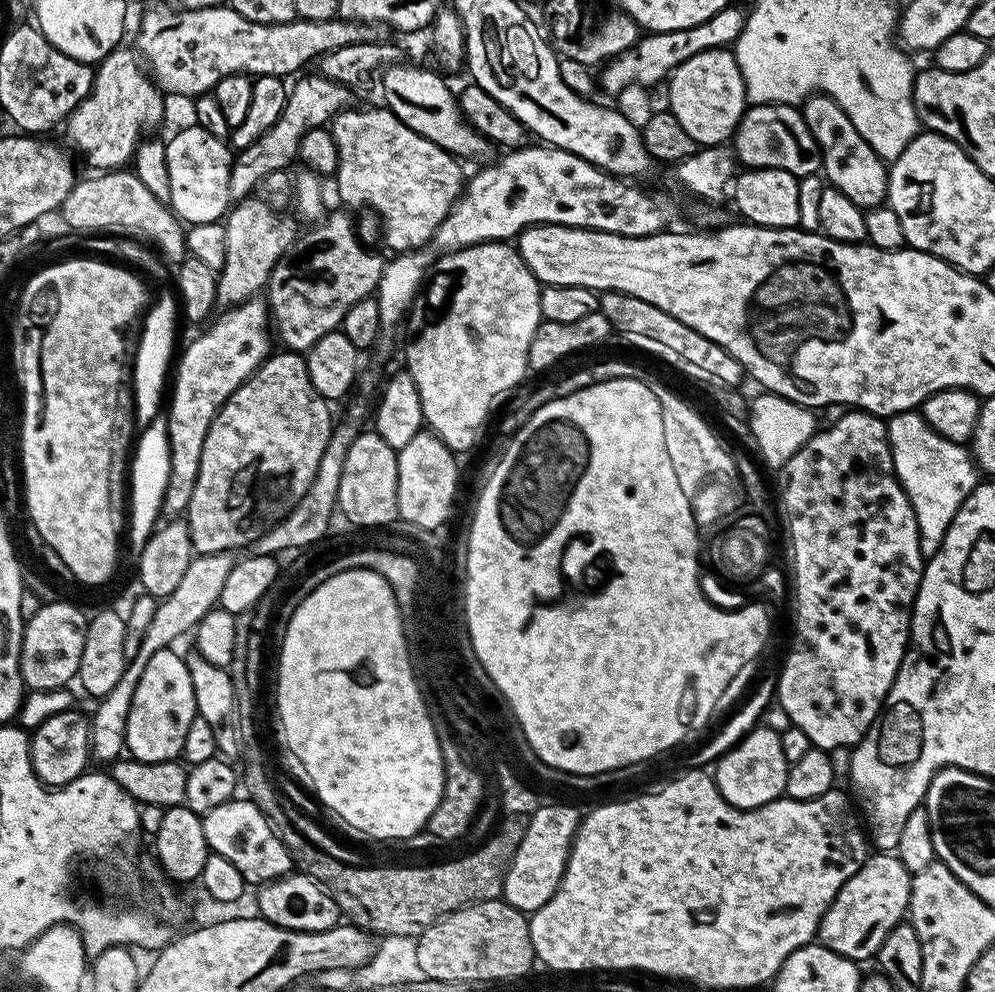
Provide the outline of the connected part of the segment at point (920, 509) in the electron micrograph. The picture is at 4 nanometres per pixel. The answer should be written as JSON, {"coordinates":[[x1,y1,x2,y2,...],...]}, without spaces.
{"coordinates":[[919,411,900,412,891,417,887,425,895,477,912,504,920,527,920,553,927,558,940,549,954,514,958,514,962,502,966,502,966,498,976,489,976,461,965,445,955,444,937,434]]}

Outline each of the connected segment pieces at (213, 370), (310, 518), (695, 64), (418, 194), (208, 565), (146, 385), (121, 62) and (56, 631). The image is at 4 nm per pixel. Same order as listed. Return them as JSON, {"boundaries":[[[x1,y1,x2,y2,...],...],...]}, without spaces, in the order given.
{"boundaries":[[[263,299,244,300,243,303,229,307,223,312,226,313,218,318,216,316,204,328,209,327,197,340,189,342,188,349,184,353,179,353,178,362,180,358,180,365,176,364,174,368,176,385,171,385,172,405,169,406,168,413,166,413,170,470,162,501,162,512,164,508,165,517,168,518,183,517,188,511,190,497,194,495,194,482,198,482,198,466,202,466,202,442,206,442,206,434,210,430,218,410,228,400,228,396,234,394,234,390,238,390,238,386,245,384,259,370,260,365,268,359,273,351,272,340,274,344,274,336,270,331,270,309]],[[354,401,348,408,344,420,333,427,330,442,327,443,326,450,323,451,322,461,319,462,319,468,315,474,315,482,311,484,310,490,295,505,291,514,285,516,268,532,264,532,255,540,252,545,252,552,255,556,271,556,284,548,289,550,304,550,322,539,329,533,331,514,337,507,338,486,341,484,342,466,345,465,346,454,356,438,363,431,363,422,366,418,366,412,370,406,362,401]],[[723,47,694,54,673,69,667,85,670,110,697,146,720,146,731,141,746,107,744,79,735,51]],[[348,106,337,113,330,123,334,146,337,148,337,168,334,173,336,192,349,209,365,204,380,215,384,223,384,244,393,253,415,252,431,241,438,226,450,214,466,183,466,175,460,169,461,161,451,152,442,150,430,138,410,130,387,106,380,108,354,108]],[[231,552,193,557,190,566,182,576,182,581,157,605,154,619,150,622,150,627,146,630,146,637,136,653,138,656,144,656,144,665,150,662,150,658,158,650,171,647,180,636,186,632,191,633,197,624,200,624,205,614,219,603,223,583,226,582,235,561,235,555]],[[162,294,158,300,147,309,143,317,138,339,136,342,134,356,134,404,136,406,136,420,139,427,145,428,159,417,160,402,162,392,166,390,166,374,170,372,170,367,176,352,174,342,176,340,176,318,180,316,177,299,173,294]],[[116,48,100,61,92,78,90,94,68,115,66,121,69,142,84,155,92,170,123,169,133,159,146,134,155,133,152,131,164,116,165,97,161,89,156,87,141,57,129,48]],[[41,603,38,614,26,621,20,643,20,677,25,685,38,692,71,685,80,670,87,629,86,616,74,605]]]}

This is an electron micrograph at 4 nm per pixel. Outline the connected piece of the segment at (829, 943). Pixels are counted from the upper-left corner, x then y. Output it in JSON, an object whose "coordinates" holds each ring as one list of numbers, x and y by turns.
{"coordinates":[[872,854,830,902,820,923,819,943,857,962,871,961,883,940,905,919,912,876,894,854]]}

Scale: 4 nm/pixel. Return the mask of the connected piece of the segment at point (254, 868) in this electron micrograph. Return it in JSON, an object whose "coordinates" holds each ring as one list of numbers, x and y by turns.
{"coordinates":[[230,799,222,806,214,806,214,810,203,813,202,819,209,849,215,855,234,862,238,874,242,874,249,885,268,884,293,871,292,856,280,840,279,834,272,829,272,823,251,800]]}

